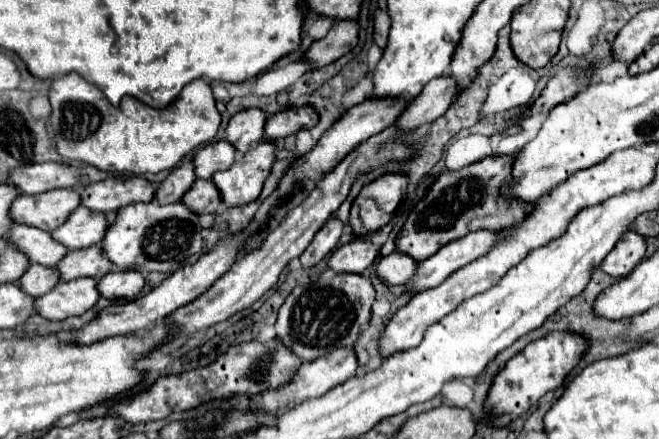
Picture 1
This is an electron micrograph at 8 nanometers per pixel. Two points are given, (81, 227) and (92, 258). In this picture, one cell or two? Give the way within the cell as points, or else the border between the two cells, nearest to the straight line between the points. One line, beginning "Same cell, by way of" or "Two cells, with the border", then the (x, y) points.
Two cells, with the border (68, 250), (74, 251), (79, 249), (86, 249), (87, 247), (92, 247), (93, 245), (101, 245)

